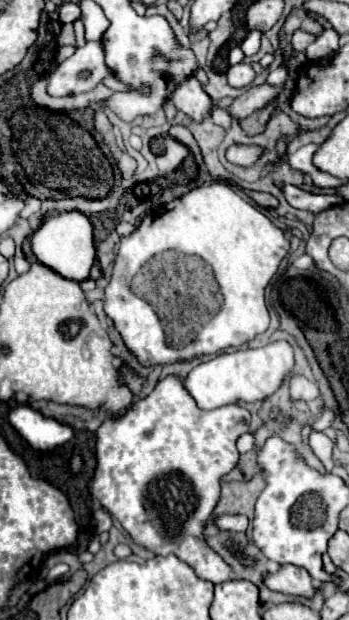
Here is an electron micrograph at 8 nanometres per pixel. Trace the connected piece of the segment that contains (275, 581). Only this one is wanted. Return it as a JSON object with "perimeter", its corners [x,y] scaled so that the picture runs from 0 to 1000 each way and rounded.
{"perimeter":[[[814,910],[814,913],[802,913],[797,923],[762,926],[756,942],[785,955],[842,958],[842,961],[883,961],[888,965],[905,955],[888,926],[871,923],[871,916],[842,913],[842,910]]]}

